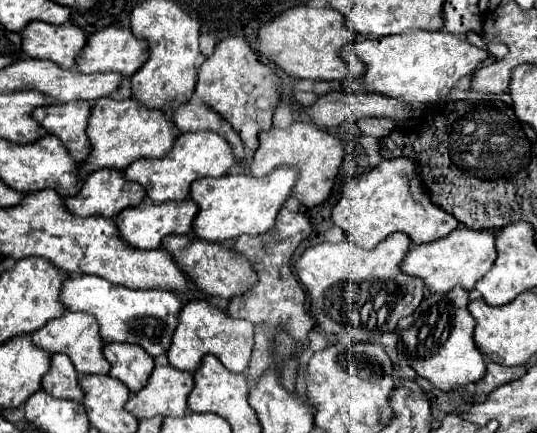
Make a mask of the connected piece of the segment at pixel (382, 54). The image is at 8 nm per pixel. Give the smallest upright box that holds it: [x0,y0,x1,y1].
[341,31,487,105]

